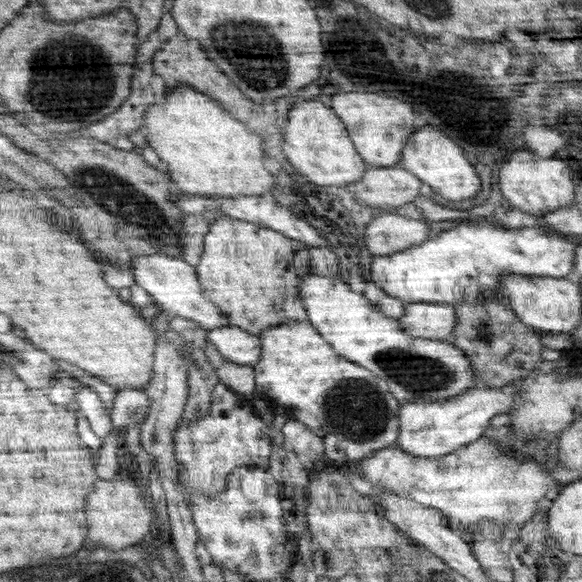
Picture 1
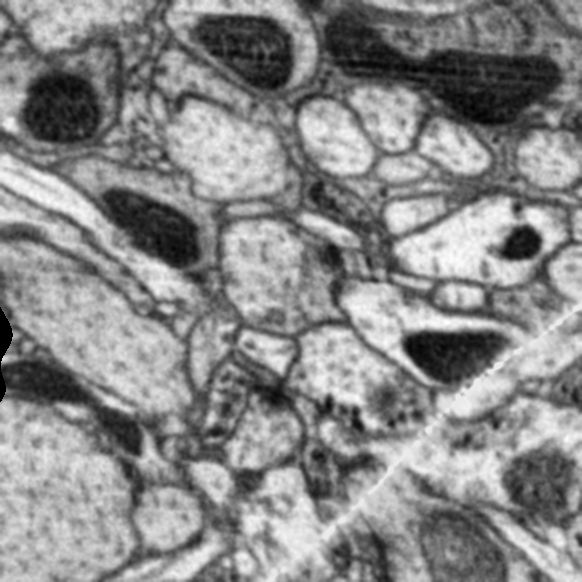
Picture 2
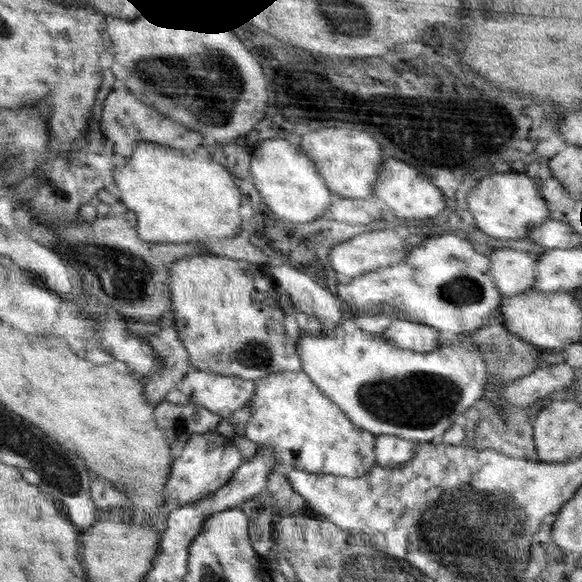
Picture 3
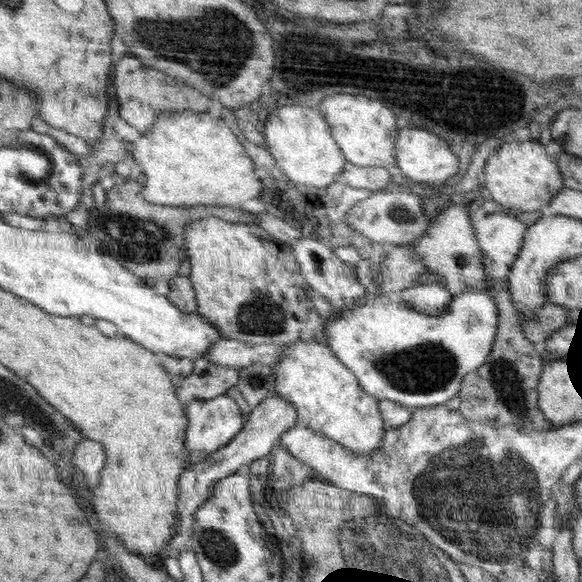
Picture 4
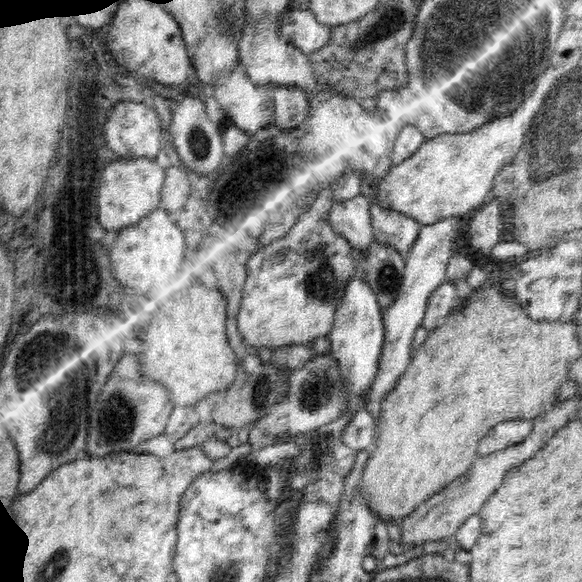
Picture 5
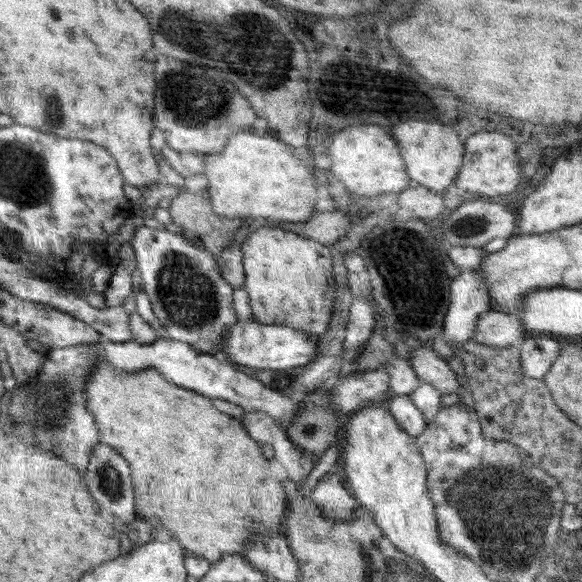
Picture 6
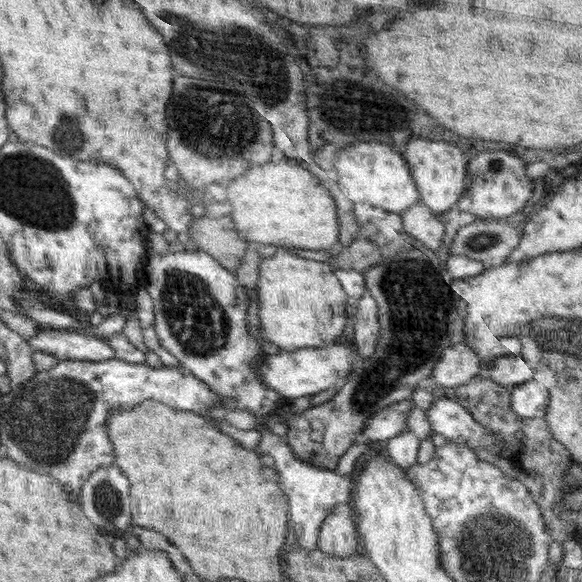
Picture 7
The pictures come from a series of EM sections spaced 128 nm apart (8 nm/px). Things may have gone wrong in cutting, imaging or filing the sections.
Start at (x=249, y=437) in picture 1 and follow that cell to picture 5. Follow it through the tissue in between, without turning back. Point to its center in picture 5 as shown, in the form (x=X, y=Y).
(x=441, y=301)

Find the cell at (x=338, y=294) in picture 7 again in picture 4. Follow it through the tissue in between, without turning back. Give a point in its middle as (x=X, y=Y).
(x=251, y=287)

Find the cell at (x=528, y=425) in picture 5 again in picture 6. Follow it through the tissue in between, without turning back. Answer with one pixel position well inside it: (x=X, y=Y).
(x=108, y=478)

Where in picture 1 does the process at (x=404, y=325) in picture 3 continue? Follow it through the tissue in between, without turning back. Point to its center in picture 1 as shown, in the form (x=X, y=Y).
(x=437, y=321)

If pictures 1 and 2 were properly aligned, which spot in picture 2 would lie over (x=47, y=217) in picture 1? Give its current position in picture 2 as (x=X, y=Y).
(x=58, y=235)

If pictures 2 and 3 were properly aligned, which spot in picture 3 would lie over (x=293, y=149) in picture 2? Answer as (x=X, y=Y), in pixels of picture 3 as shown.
(x=236, y=191)

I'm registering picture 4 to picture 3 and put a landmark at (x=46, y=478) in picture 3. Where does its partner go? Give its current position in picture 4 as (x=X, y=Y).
(x=49, y=441)

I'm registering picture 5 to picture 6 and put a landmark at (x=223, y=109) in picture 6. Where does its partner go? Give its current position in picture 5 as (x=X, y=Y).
(x=127, y=381)

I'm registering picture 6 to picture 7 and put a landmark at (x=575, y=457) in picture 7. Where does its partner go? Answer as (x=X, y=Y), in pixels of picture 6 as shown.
(x=574, y=418)

